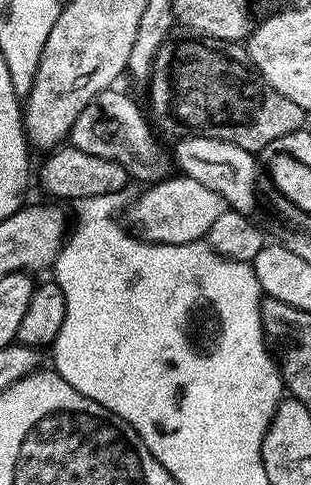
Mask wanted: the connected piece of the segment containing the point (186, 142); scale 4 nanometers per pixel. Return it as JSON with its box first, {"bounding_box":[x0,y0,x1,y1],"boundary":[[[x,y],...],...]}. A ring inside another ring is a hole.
{"bounding_box":[172,137,258,214],"boundary":[[[183,137],[173,144],[172,161],[181,176],[196,179],[196,183],[204,183],[208,191],[216,191],[227,206],[237,213],[253,214],[258,163],[251,150],[236,147],[236,143],[224,143],[220,139],[207,137]]]}

